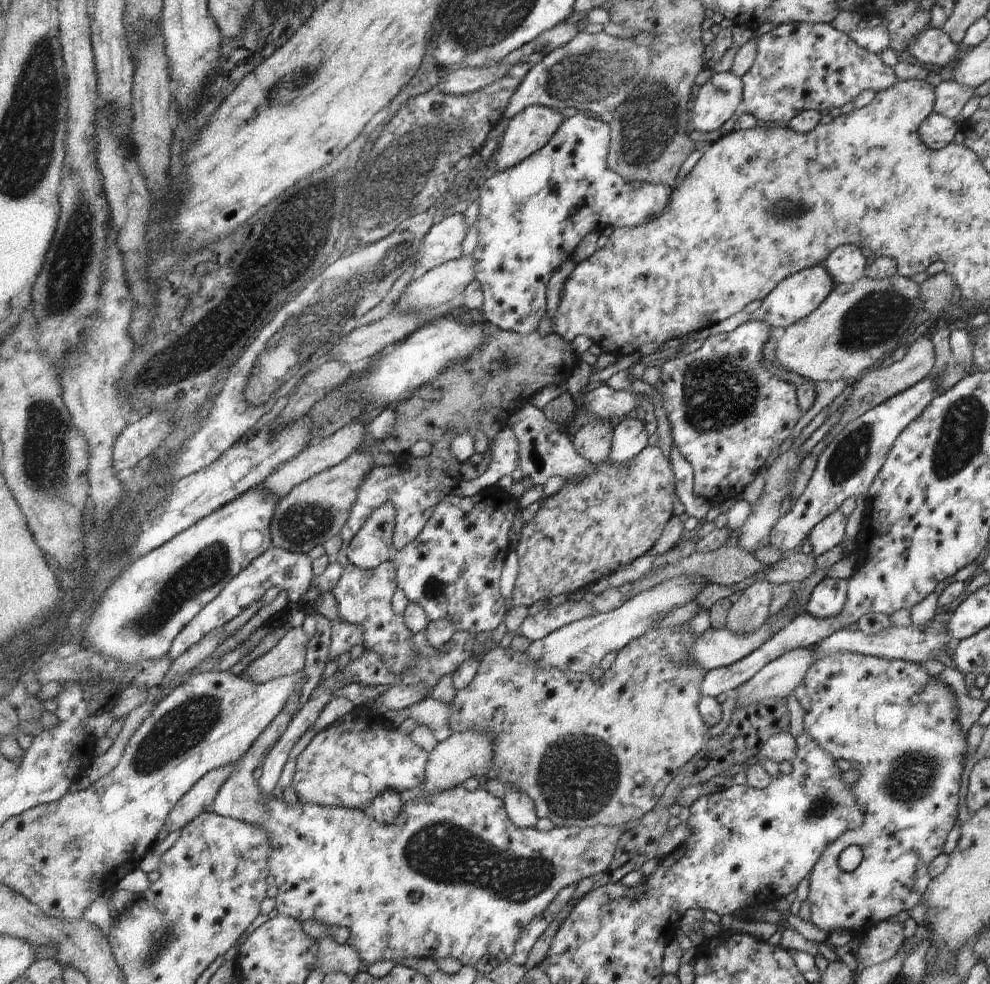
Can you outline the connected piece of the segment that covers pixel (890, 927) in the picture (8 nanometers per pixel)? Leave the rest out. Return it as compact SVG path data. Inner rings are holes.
M880 921L872 925L862 943L854 949L859 960L869 967L890 960L898 952L905 935L903 923Z

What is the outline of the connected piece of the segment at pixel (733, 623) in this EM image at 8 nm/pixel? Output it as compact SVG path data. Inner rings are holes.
M764 580L746 583L739 600L727 610L725 628L734 633L751 633L760 628L769 618L772 586Z

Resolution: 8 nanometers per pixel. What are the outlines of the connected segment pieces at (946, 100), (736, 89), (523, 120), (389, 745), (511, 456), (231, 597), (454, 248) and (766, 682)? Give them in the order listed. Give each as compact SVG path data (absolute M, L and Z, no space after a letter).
M945 78L933 88L932 113L942 115L955 122L963 105L972 98L973 89L964 88L954 81Z
M730 71L715 73L698 90L691 125L703 134L718 130L735 112L742 98L740 78Z
M540 105L531 106L507 121L505 133L501 137L501 142L499 142L497 148L498 170L500 172L511 170L527 158L539 153L539 150L545 148L555 137L563 122L564 118L561 116L561 111Z
M359 706L319 731L311 745L297 756L294 786L301 801L325 807L351 807L367 811L371 802L387 790L399 793L420 788L427 779L430 757L431 754L415 744L409 735L385 726L382 714L367 706Z
M506 426L490 442L490 462L486 472L470 481L463 481L453 494L461 497L473 497L483 490L497 485L497 482L513 474L520 465L519 442L514 431Z
M272 547L262 556L259 556L243 573L240 573L223 591L219 597L211 602L183 631L174 641L170 649L168 658L171 661L178 660L186 654L194 645L215 630L223 627L229 620L239 616L247 606L253 602L262 600L263 596L273 588L278 586L288 594L289 603L299 603L307 594L307 590L312 588L313 568L312 561L305 554L296 554L281 548Z
M463 214L449 215L437 222L423 240L415 258L418 266L427 271L434 270L451 260L461 259L461 244L469 229Z
M810 647L784 653L737 688L735 706L745 707L751 702L769 698L785 699L816 660Z

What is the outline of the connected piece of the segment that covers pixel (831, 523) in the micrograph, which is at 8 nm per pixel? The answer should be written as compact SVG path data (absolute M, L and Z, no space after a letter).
M839 510L823 518L807 536L812 549L812 556L816 557L837 546L844 536L845 518Z

